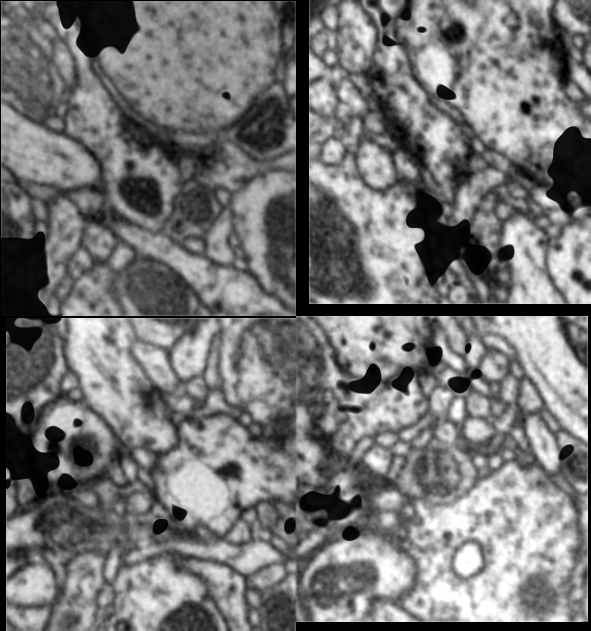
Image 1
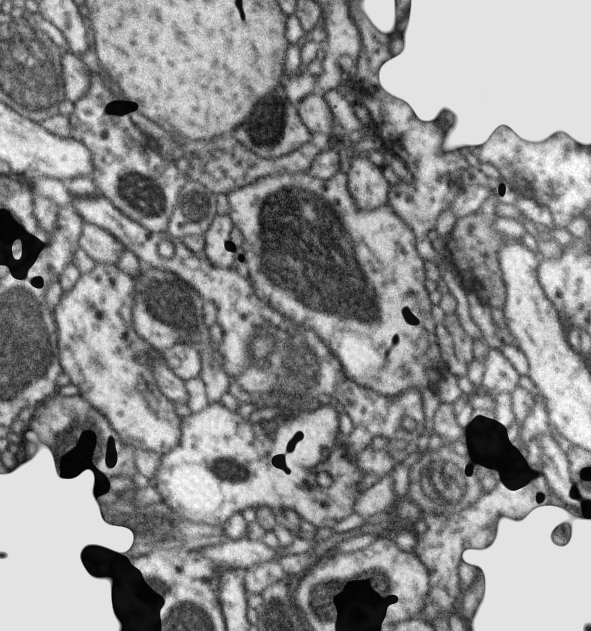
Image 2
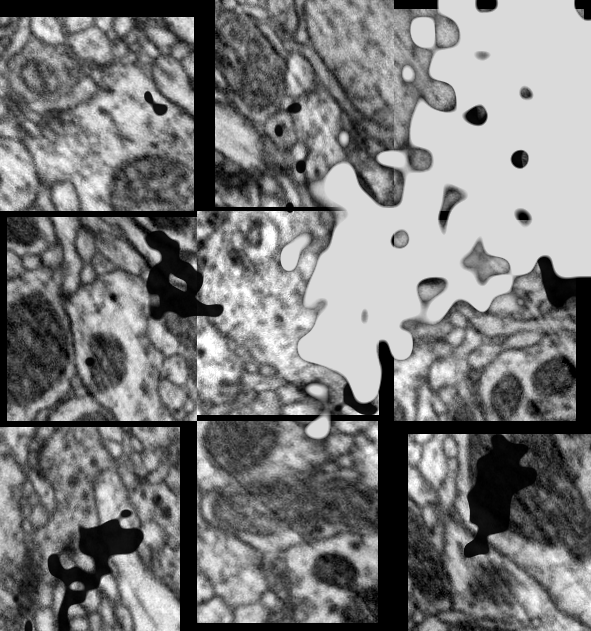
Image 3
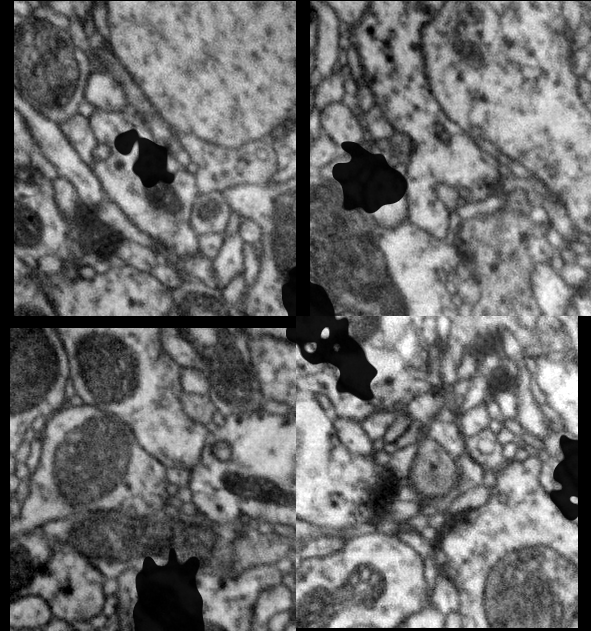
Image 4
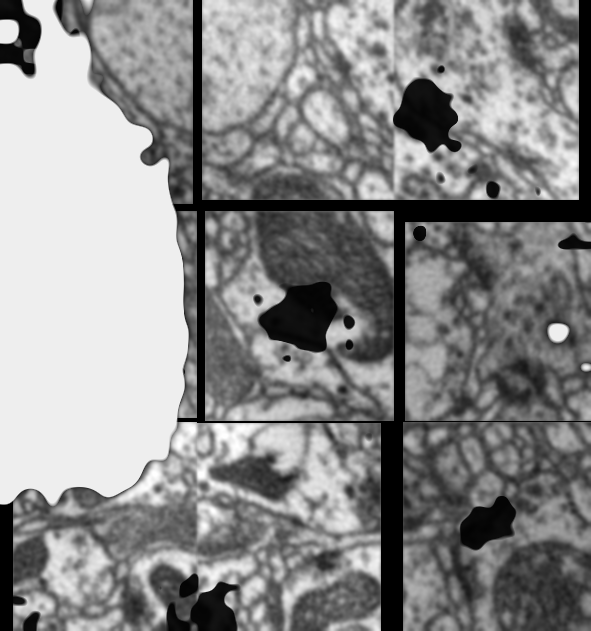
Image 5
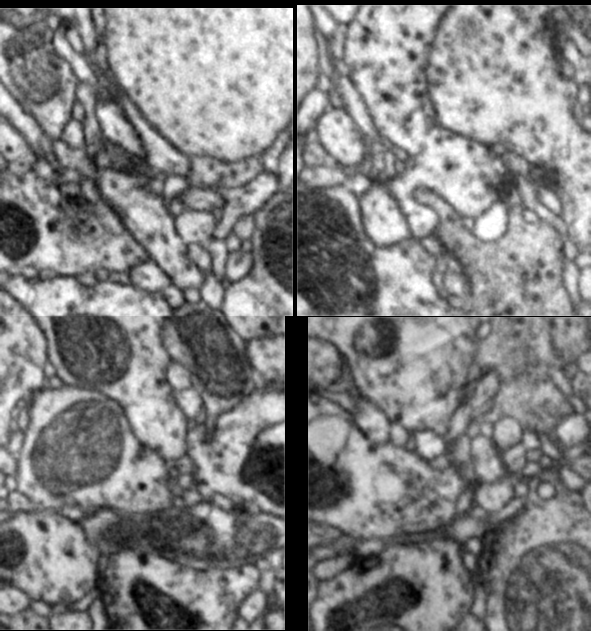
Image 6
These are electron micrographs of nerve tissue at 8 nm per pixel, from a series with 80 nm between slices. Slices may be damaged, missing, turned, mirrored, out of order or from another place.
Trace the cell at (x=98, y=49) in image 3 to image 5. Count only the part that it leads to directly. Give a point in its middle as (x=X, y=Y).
(x=507, y=460)

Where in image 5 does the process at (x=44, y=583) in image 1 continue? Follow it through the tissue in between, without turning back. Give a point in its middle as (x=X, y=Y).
(x=36, y=605)

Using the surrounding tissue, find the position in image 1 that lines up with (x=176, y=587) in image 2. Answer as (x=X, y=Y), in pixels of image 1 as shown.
(x=182, y=589)

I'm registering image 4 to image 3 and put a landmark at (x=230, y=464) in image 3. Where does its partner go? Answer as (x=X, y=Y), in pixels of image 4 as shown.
(x=80, y=488)

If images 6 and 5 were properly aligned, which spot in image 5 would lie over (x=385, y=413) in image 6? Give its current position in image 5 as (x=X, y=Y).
(x=375, y=411)

